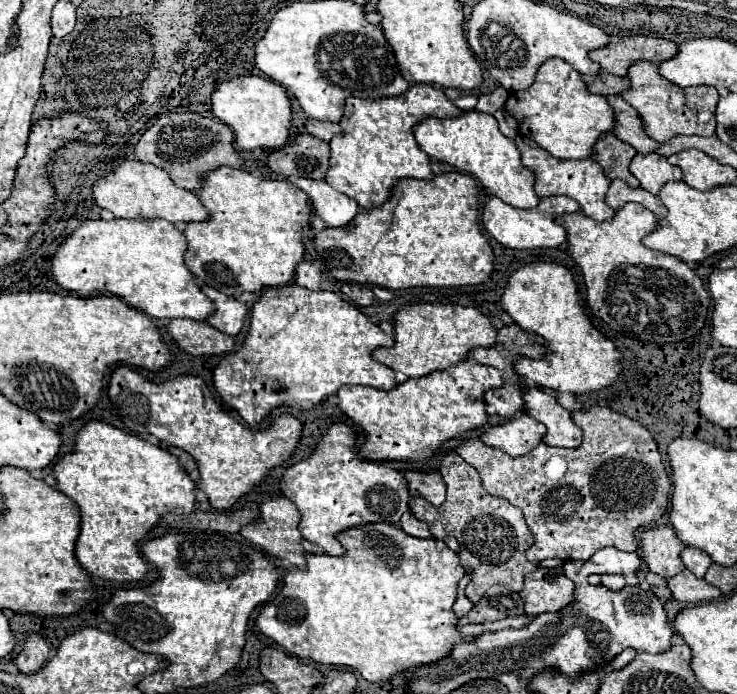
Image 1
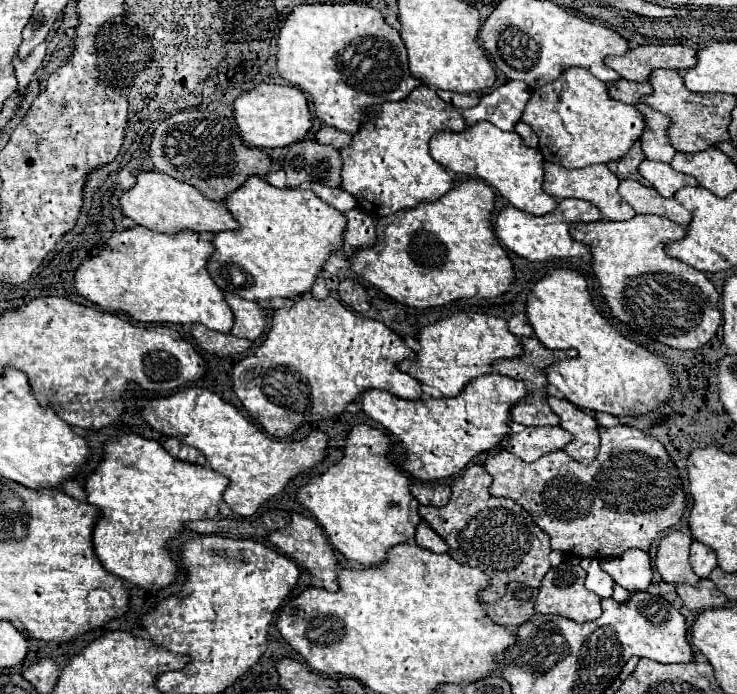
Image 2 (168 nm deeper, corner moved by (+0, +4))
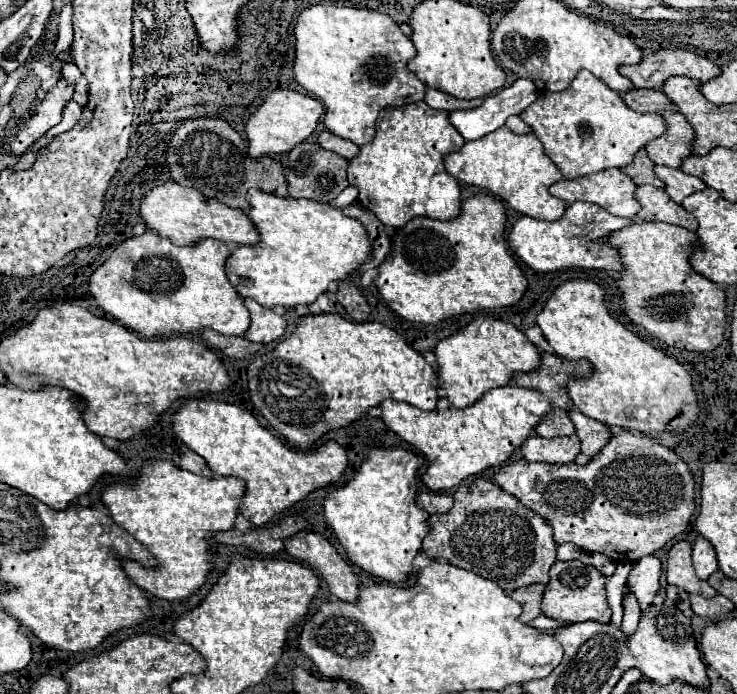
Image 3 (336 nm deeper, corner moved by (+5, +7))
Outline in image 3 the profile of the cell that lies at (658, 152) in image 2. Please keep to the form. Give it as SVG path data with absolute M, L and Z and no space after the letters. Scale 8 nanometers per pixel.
M662 113L662 117L668 121L668 133L646 145L648 157L656 165L680 169L682 161L692 153L694 129L682 113Z

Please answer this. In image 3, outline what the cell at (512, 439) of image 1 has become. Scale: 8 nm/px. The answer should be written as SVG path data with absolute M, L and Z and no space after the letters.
M532 435L524 445L520 447L526 461L540 461L540 463L572 463L580 453L580 439L576 435L572 437L556 437L556 439L544 439L538 435Z

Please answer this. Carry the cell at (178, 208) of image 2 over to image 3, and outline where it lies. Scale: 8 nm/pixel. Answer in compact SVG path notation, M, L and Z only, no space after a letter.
M174 181L154 187L142 199L140 213L150 229L174 241L174 245L178 247L196 245L202 239L220 239L224 243L234 243L234 245L256 245L260 241L260 233L256 225L250 221L250 217L246 217L246 213L238 209L230 209L224 203L216 199L208 199L200 191L192 187L182 187Z

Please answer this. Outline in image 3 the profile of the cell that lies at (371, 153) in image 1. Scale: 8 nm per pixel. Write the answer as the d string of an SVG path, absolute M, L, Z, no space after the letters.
M424 101L412 103L408 107L392 107L384 110L377 121L376 137L372 143L360 147L360 155L348 165L348 181L360 189L358 203L370 209L384 225L402 229L414 217L430 217L438 221L452 221L460 215L462 199L458 181L446 171L444 157L458 151L466 143L452 125L448 125L448 113L430 109Z

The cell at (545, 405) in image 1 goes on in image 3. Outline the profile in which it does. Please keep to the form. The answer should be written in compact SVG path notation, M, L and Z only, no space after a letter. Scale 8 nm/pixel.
M572 411L568 415L572 417L572 423L576 425L576 435L582 441L582 451L580 451L580 457L576 459L576 463L586 465L596 453L602 451L602 447L610 441L612 433L604 423L588 419L580 411Z

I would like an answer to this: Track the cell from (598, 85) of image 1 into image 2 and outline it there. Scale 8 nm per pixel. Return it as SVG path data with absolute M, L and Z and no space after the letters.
M623 78L609 82L607 90L613 100L621 100L625 104L637 104L637 102L641 102L641 96L651 92L649 82L631 82L631 80L623 80Z

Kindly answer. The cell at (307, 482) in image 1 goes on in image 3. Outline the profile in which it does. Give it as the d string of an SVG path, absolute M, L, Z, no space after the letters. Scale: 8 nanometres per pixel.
M370 449L368 459L360 465L354 477L340 489L334 489L324 499L326 523L334 529L338 541L346 549L350 561L364 569L366 573L386 579L390 583L404 583L412 573L412 559L422 549L422 539L430 533L428 519L430 515L416 505L418 495L418 471L424 465L424 459L412 451L404 449Z

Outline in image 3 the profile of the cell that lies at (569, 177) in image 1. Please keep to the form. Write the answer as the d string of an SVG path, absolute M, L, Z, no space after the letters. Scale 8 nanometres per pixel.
M606 169L584 179L562 179L550 187L550 193L566 203L588 201L596 203L612 215L636 217L640 203L634 197L634 181L620 169Z

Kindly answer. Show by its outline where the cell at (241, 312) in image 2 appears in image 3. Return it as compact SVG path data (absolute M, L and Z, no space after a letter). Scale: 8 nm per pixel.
M244 299L244 301L246 301L246 307L250 311L250 319L252 319L250 329L246 333L248 341L254 341L254 343L272 343L272 341L280 339L286 333L288 321L286 321L284 315L274 313L272 309L262 307L262 305L258 305L252 299Z

